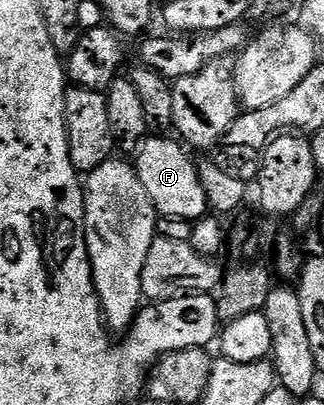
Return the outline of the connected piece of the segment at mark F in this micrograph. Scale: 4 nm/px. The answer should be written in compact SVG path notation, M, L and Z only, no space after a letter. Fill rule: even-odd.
M168 135L145 136L134 158L136 174L142 179L142 187L146 187L146 195L150 195L150 203L161 218L177 217L195 223L209 212L206 191L200 182L197 162L192 162L188 158L189 150L176 141L171 141Z

